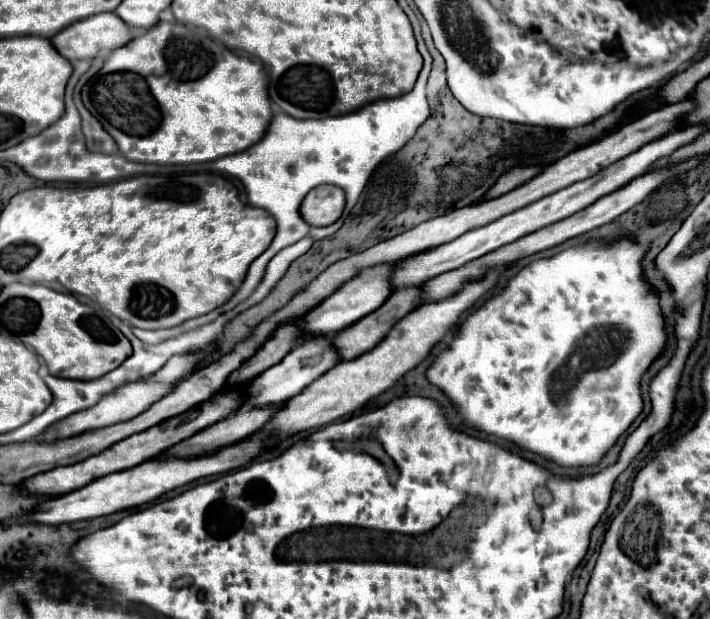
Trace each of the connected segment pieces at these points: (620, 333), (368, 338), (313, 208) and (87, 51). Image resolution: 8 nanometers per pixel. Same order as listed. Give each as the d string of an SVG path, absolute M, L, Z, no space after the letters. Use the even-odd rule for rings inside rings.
M616 236L614 240L592 238L592 240L586 240L578 246L562 250L550 258L540 258L540 260L526 264L518 274L514 274L506 282L506 286L500 290L500 294L490 296L480 308L472 310L466 316L466 320L458 328L458 334L450 342L450 346L446 350L442 350L436 356L436 360L428 366L426 380L452 400L452 404L458 410L460 420L466 426L472 426L488 436L496 436L504 442L510 442L522 450L538 454L538 456L554 462L558 466L564 466L564 468L596 466L606 456L606 452L618 442L618 438L632 426L632 422L642 414L644 400L642 400L642 392L640 392L640 380L650 370L650 366L656 362L656 358L662 354L662 350L668 344L668 330L666 330L664 314L660 308L660 292L656 286L652 286L644 278L644 270L642 270L642 260L646 256L646 248L650 248L650 242L638 244L630 236ZM590 384L594 384L596 388L588 390Z
M416 286L416 288L396 290L396 292L390 294L390 298L388 298L378 310L370 312L368 316L364 316L364 318L358 320L356 324L352 324L352 326L344 328L342 332L338 332L338 334L334 336L334 340L332 340L332 346L334 346L336 354L338 354L338 362L354 360L354 358L362 356L364 352L370 352L370 348L374 348L374 346L390 332L390 328L392 328L400 318L404 318L408 312L412 312L412 310L416 308L416 300L418 300L418 296L420 296L418 292L420 292L418 286Z
M318 186L302 202L300 214L310 226L330 226L344 210L344 190L338 186Z
M116 12L96 14L74 22L52 38L56 50L74 60L92 60L100 50L116 50L132 40L132 28Z

